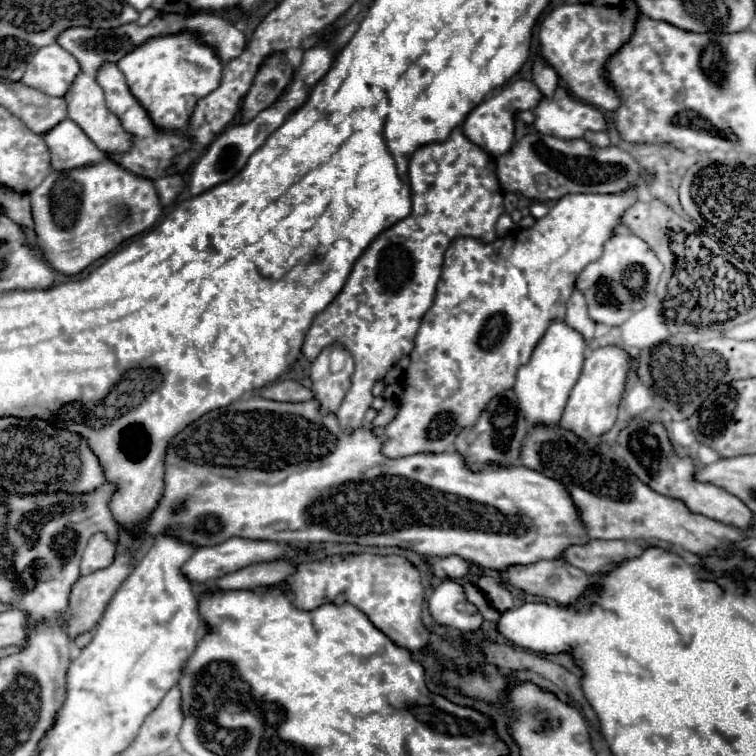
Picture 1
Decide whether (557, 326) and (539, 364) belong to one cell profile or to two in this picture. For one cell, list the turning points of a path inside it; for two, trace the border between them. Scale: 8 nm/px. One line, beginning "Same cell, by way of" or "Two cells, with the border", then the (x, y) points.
Same cell, by way of (562, 354)

